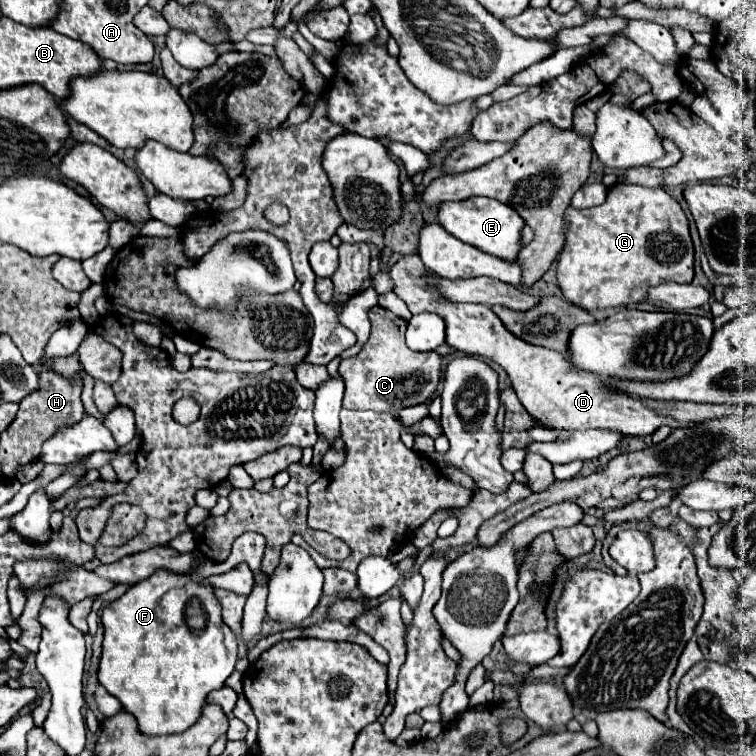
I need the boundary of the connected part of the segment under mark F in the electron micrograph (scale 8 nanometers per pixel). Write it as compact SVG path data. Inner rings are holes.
M156 571L152 577L132 585L120 599L106 605L100 619L104 625L104 641L98 665L98 681L122 703L126 713L136 717L140 733L148 737L182 733L192 727L202 715L208 693L222 689L224 681L234 671L238 659L236 635L228 629L228 625L222 623L220 603L212 595L212 587L196 585L190 575ZM192 617L204 621L202 629L200 623L194 627L190 625Z

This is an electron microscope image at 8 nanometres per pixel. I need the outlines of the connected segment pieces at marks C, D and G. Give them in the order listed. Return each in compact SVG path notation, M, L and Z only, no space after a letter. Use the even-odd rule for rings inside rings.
M380 305L370 309L372 333L370 339L362 345L362 351L356 357L340 361L338 373L344 379L344 409L358 409L358 411L380 411L380 413L396 413L404 407L422 405L438 389L442 379L442 355L436 351L432 353L416 353L408 349L404 343L406 321L394 315Z
M418 253L400 257L392 269L390 277L394 279L396 287L394 293L408 305L410 313L430 311L440 315L446 321L446 343L456 347L460 353L488 357L490 361L498 363L512 379L512 387L526 407L526 411L542 425L550 429L562 431L584 431L584 429L608 429L622 435L632 437L646 437L652 435L658 427L694 427L688 421L676 421L672 417L664 417L654 409L646 407L642 401L628 397L624 393L612 391L604 385L604 381L594 373L584 373L562 355L552 349L528 345L526 341L514 337L490 311L486 305L472 305L472 303L452 303L448 301L428 277L428 269L420 261Z
M618 181L606 201L590 209L568 207L564 213L566 233L558 257L558 285L564 297L588 311L636 305L646 291L662 281L692 283L694 247L688 219L662 187L642 187Z

